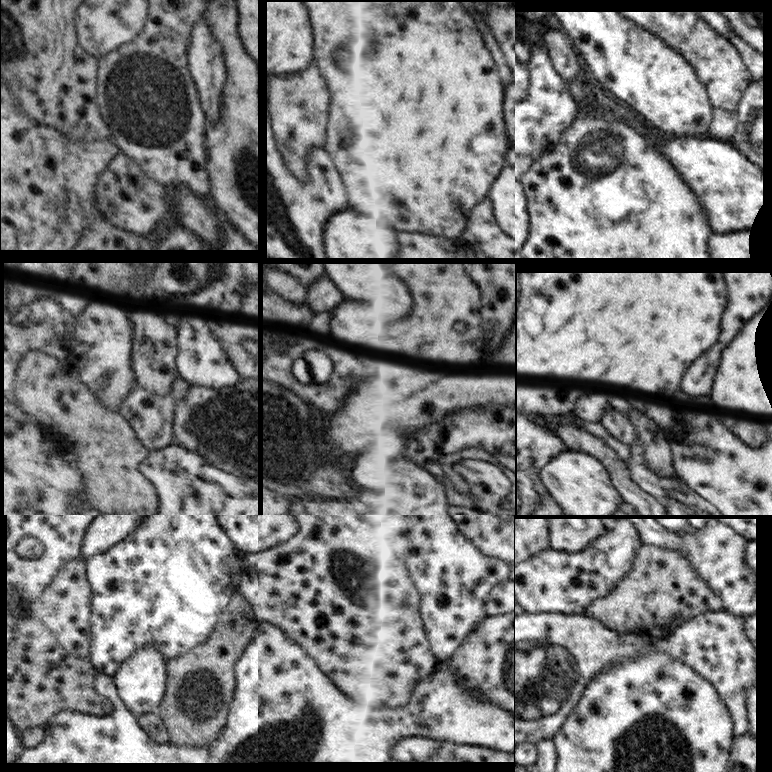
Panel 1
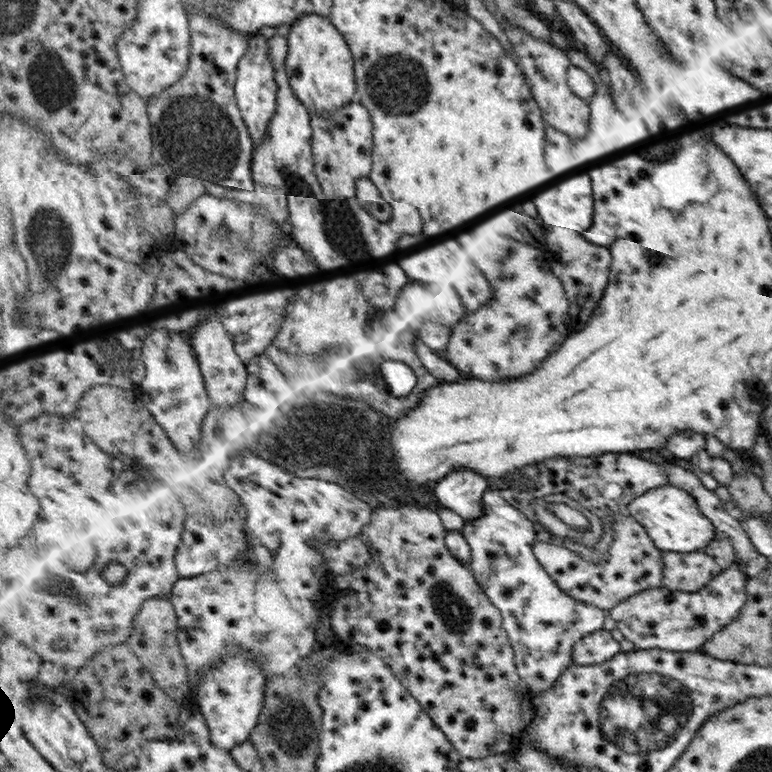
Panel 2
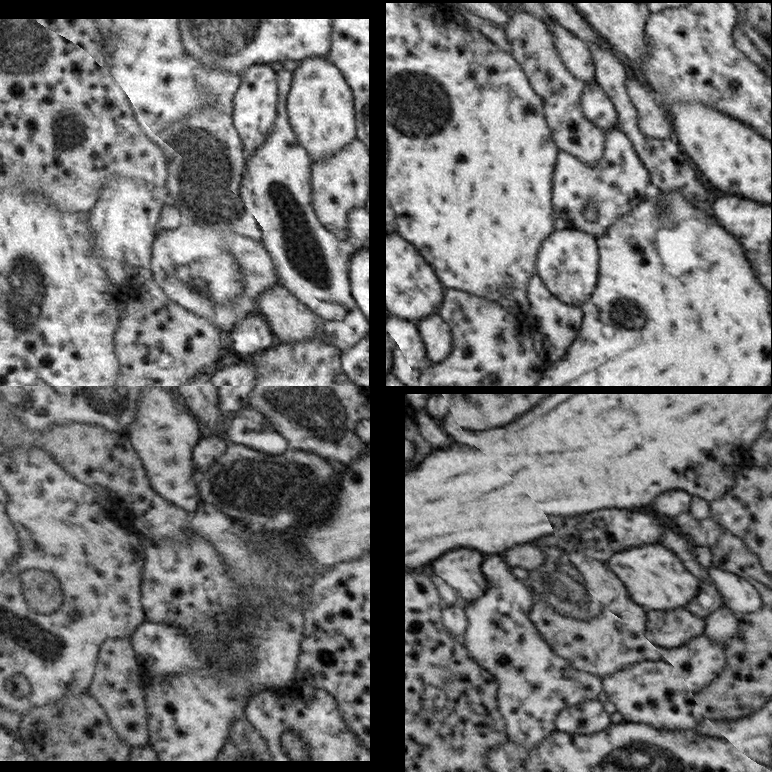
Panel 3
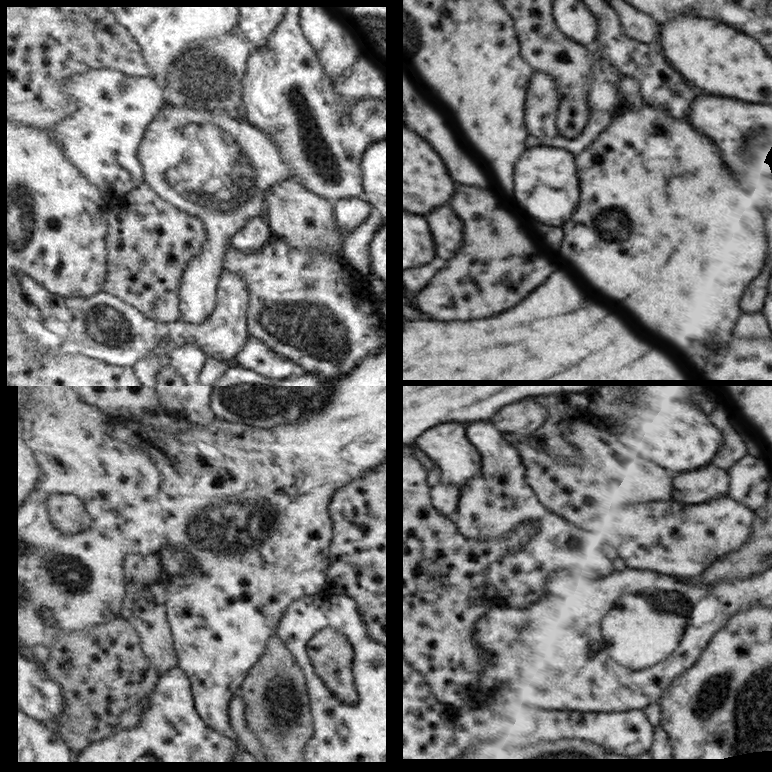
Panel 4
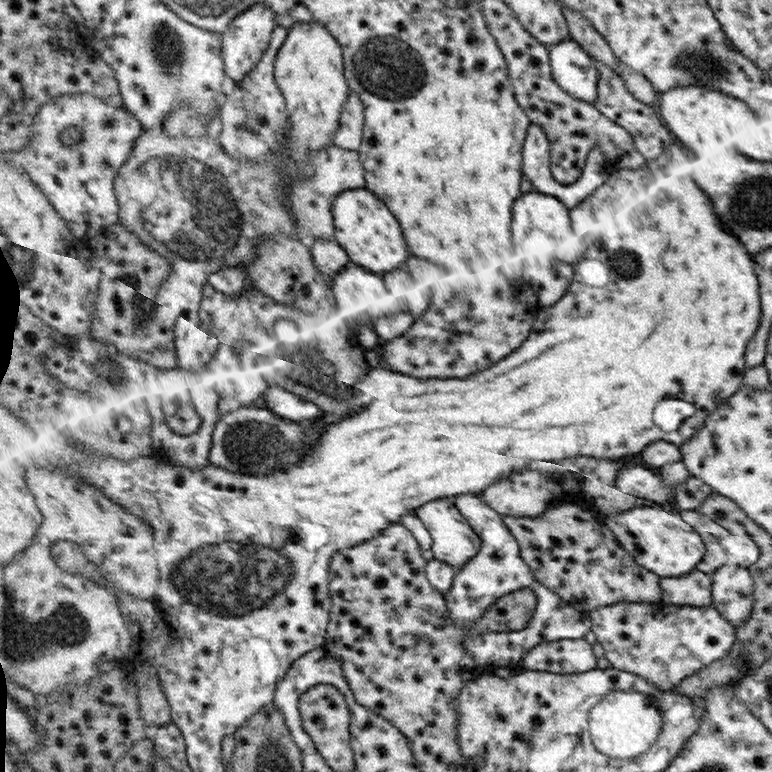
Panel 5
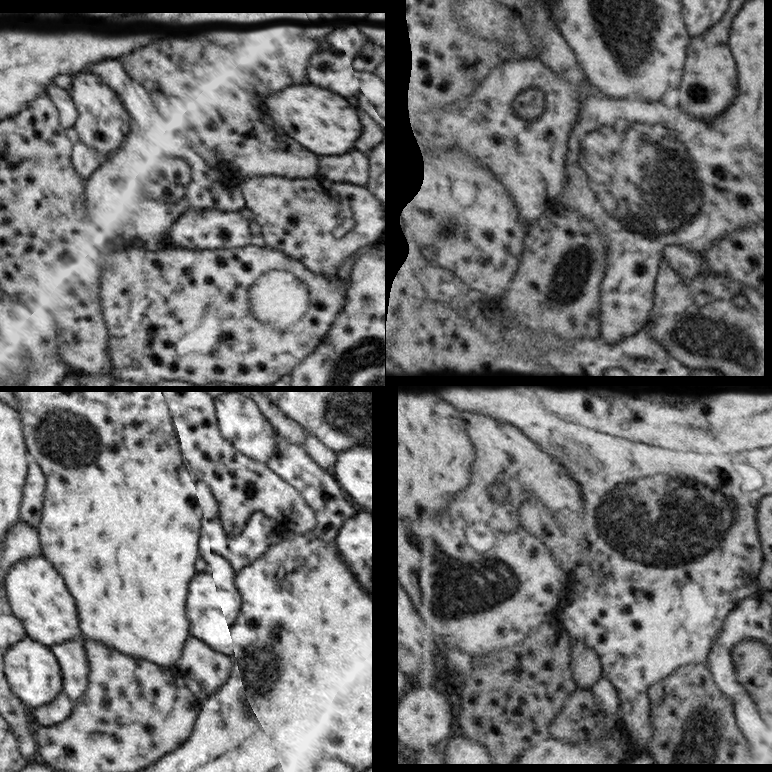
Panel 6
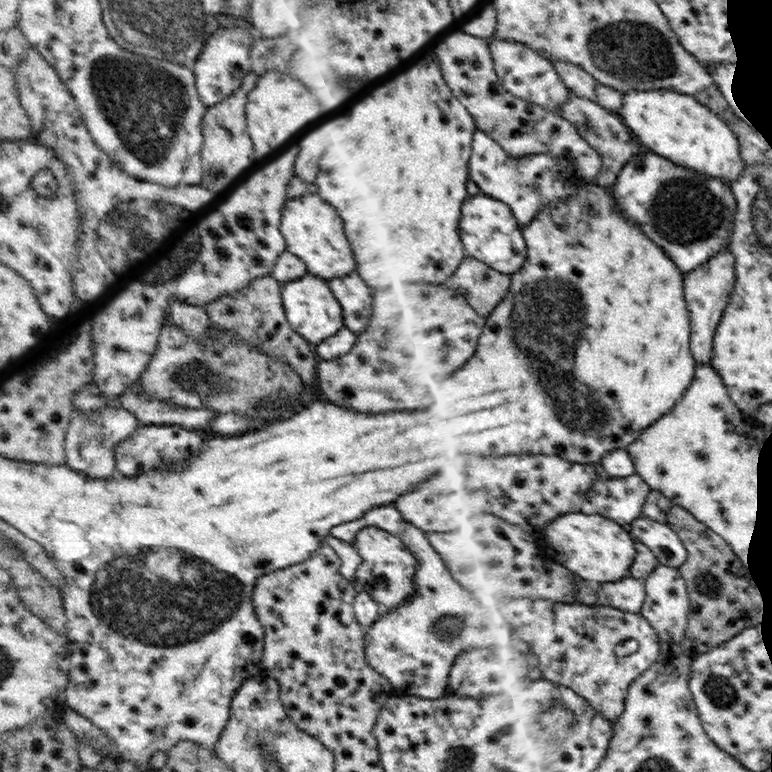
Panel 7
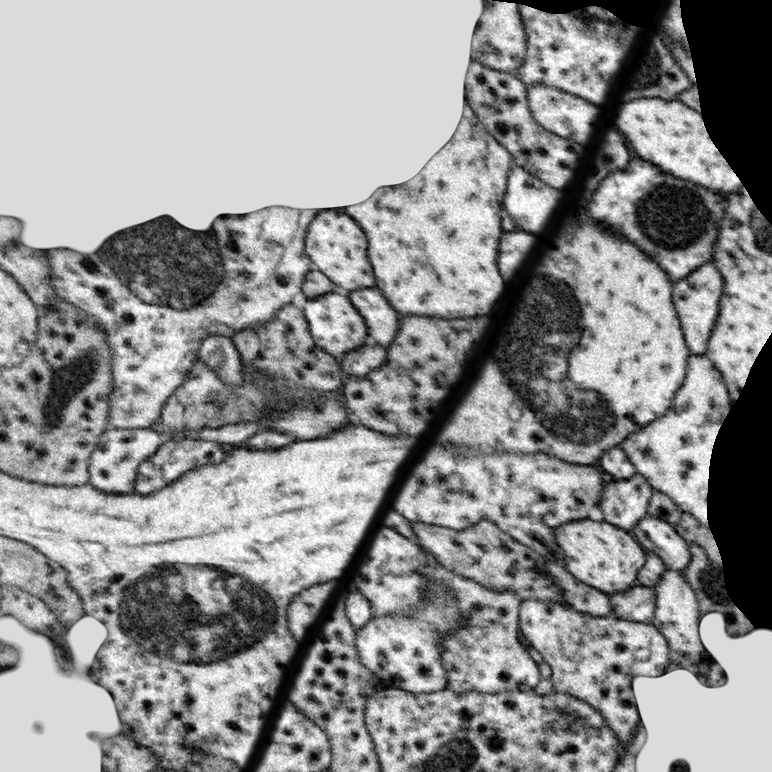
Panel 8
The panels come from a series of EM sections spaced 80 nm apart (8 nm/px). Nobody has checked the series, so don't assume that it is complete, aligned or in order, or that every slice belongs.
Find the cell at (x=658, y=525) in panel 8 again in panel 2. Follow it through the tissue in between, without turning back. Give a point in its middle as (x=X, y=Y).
(x=770, y=543)

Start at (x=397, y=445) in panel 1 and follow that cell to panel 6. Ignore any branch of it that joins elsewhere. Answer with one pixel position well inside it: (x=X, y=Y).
(x=103, y=121)

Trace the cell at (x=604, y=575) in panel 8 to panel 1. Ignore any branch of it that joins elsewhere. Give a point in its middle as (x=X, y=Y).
(x=580, y=484)

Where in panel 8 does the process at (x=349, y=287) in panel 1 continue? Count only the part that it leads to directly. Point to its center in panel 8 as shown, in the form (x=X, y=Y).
(x=337, y=244)

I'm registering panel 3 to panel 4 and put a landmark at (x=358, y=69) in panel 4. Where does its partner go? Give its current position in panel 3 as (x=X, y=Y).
(x=341, y=173)

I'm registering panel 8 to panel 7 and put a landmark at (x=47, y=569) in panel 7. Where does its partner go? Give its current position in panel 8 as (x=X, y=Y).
(x=75, y=591)

